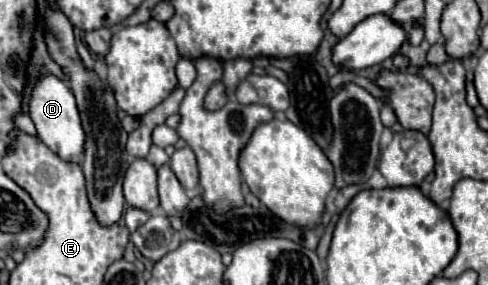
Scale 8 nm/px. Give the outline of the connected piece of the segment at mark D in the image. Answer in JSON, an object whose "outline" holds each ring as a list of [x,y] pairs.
{"outline":[[[44,76],[32,90],[30,100],[30,118],[36,124],[38,138],[64,162],[82,162],[86,134],[82,128],[82,120],[78,114],[78,106],[72,90],[54,76]]]}

